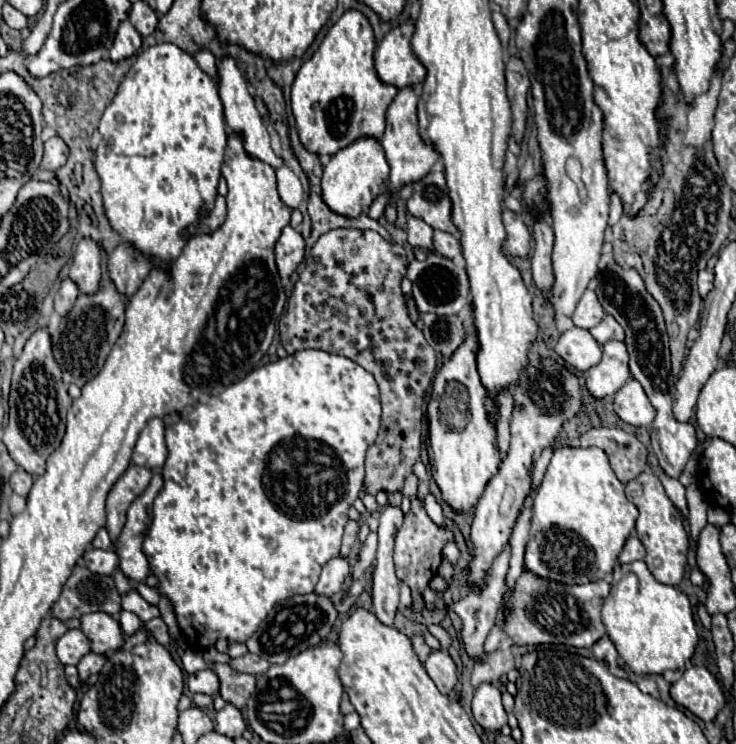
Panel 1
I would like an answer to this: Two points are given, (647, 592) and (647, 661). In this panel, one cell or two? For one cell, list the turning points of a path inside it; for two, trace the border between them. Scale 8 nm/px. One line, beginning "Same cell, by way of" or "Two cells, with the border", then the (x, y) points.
Same cell, by way of (647, 640)

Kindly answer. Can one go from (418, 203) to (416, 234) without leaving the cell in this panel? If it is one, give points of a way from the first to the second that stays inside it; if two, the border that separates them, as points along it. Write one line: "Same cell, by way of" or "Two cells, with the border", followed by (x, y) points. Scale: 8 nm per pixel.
Two cells, with the border (408, 214), (418, 216), (421, 220), (427, 222), (427, 224), (429, 224), (429, 226), (432, 226), (434, 229)

